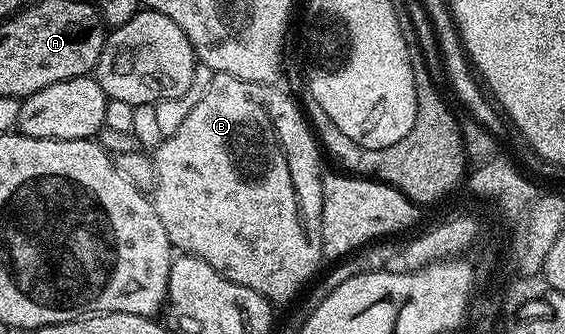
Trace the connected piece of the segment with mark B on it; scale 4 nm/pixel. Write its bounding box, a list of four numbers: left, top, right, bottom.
[151,74,323,304]

